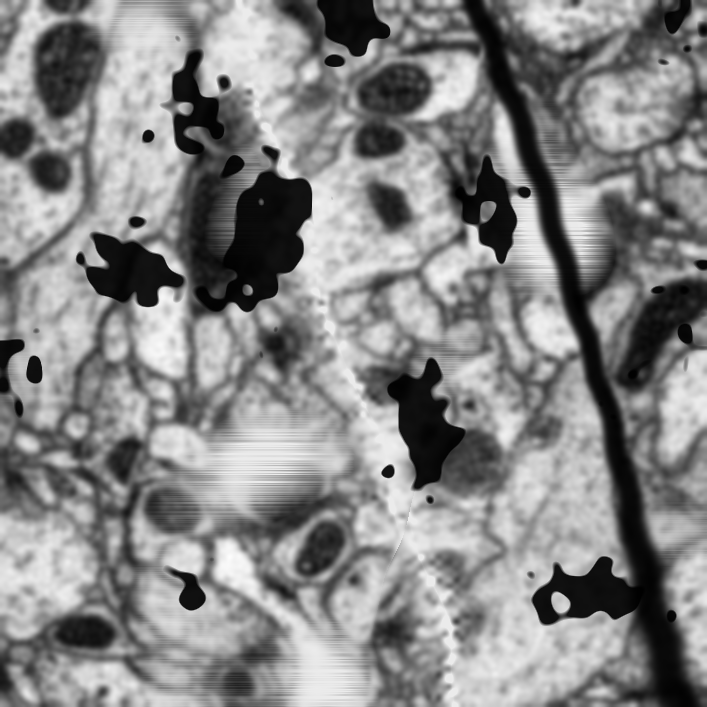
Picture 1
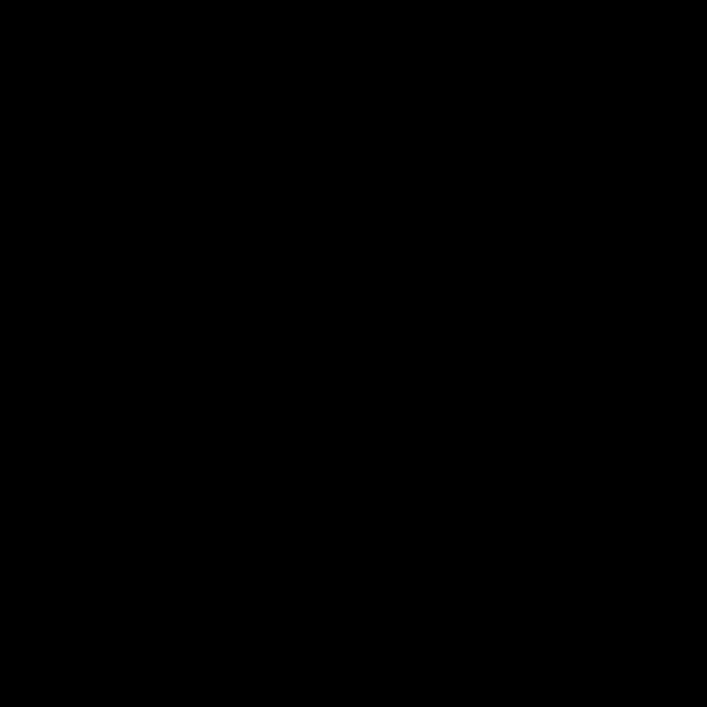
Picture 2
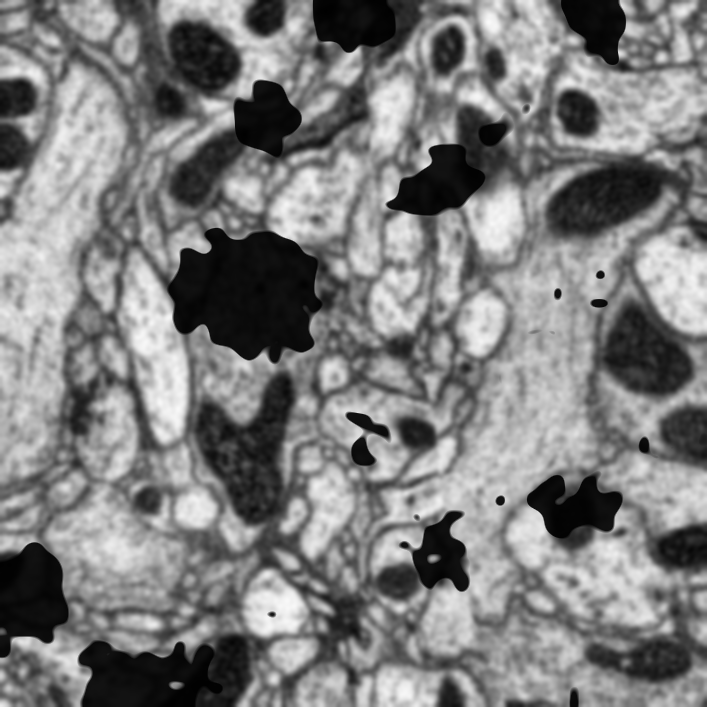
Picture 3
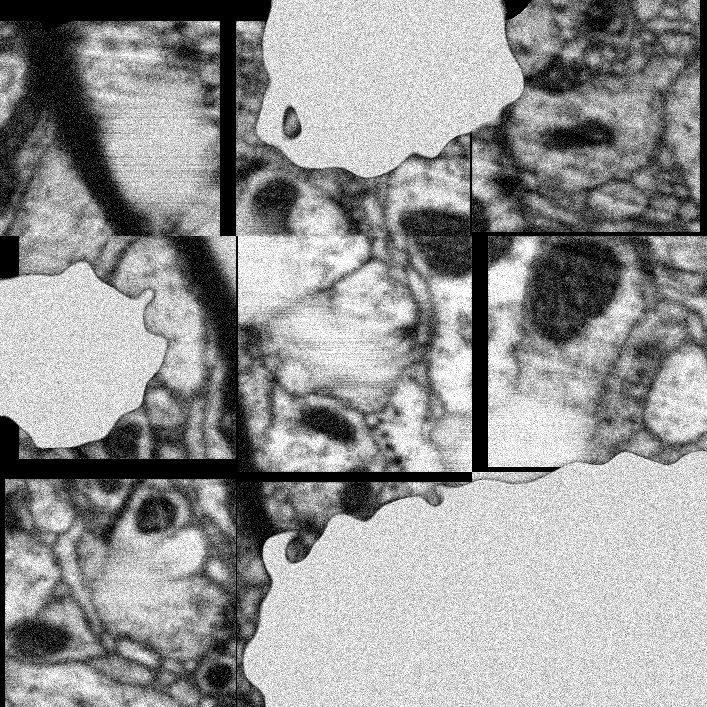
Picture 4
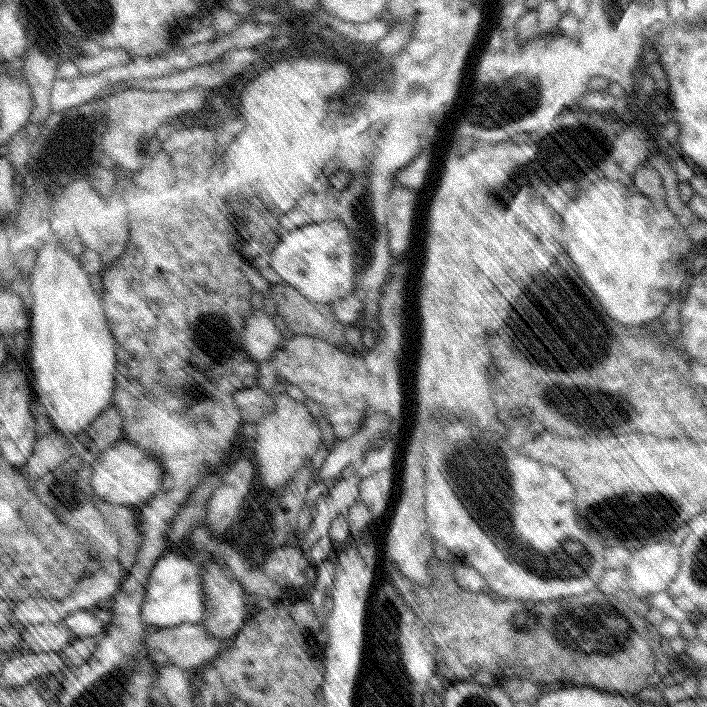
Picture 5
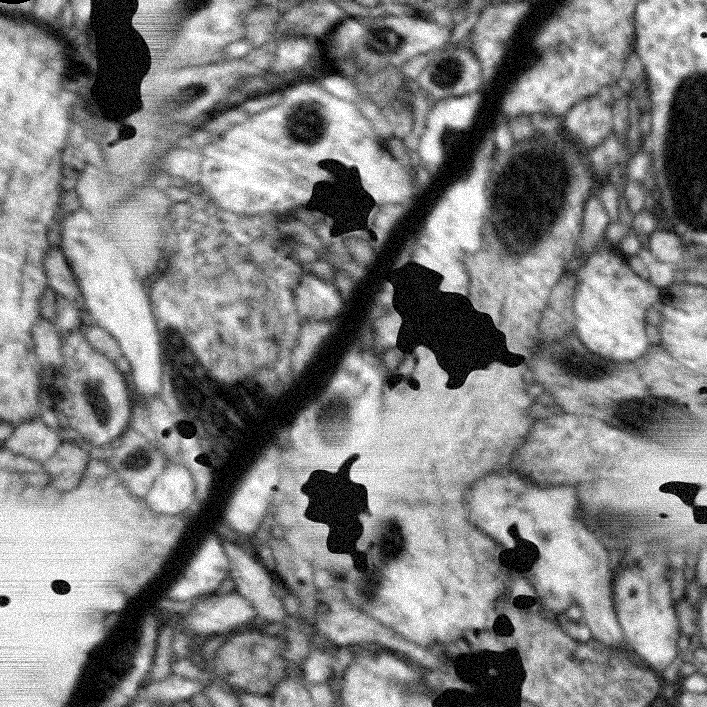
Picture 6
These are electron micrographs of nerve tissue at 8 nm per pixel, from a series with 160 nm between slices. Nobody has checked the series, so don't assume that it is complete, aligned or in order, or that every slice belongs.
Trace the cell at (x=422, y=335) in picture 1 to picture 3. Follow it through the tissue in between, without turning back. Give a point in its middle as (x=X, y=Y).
(x=394, y=104)

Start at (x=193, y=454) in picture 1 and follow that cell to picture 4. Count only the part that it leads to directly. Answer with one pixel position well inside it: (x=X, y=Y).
(x=163, y=412)

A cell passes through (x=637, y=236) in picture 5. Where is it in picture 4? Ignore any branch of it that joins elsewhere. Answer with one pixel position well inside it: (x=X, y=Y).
(x=685, y=402)

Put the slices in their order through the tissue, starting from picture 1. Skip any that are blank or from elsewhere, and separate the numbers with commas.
1, 4, 6, 3, 5

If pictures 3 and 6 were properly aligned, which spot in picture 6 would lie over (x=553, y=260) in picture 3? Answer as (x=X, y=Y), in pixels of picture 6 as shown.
(x=503, y=243)

